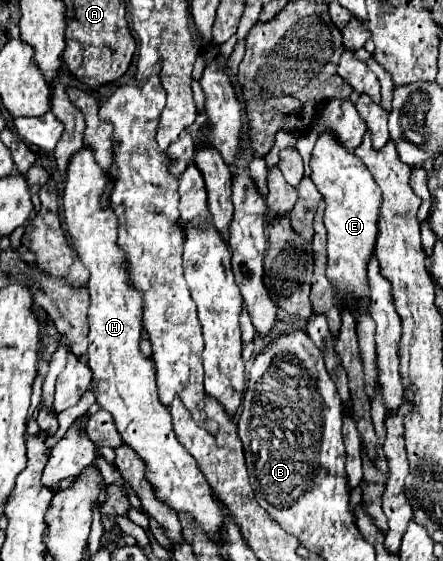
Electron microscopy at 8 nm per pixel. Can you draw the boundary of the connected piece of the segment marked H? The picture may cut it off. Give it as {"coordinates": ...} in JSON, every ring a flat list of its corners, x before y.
{"coordinates":[[82,148,72,156,66,170,62,208,66,232,72,240,72,246,90,272,86,282,90,294,90,390,94,392,98,406,112,414,116,430,120,432,124,444,130,446,144,462,144,476,150,482,156,498,174,512,188,512,192,520,200,524,200,528,206,532,208,540,212,540,214,544,222,544,222,510,218,508,206,478,198,470,196,460,176,440,170,412,160,404,156,394,154,364,140,352,142,296,128,284,128,274,124,270,124,254,116,244,118,218,110,206,100,206,100,196,108,184,112,186,112,178,106,176,104,170,94,162,94,154,90,148]]}

